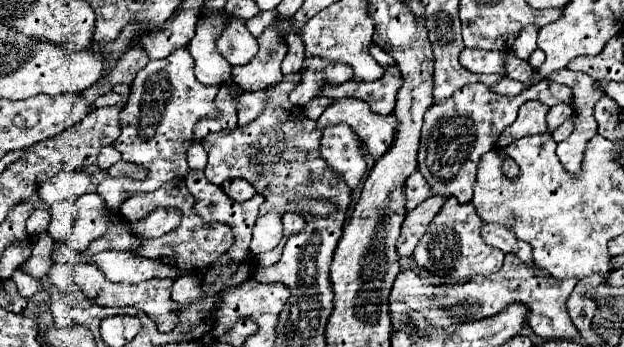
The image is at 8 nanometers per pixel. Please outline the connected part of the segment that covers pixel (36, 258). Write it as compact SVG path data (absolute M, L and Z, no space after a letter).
M46 232L34 236L32 254L30 254L30 258L24 262L24 266L22 266L24 272L36 276L38 280L46 278L50 266L54 264L54 262L52 262L52 256L50 256L50 254L52 254L52 246L54 246L54 240L52 240Z

